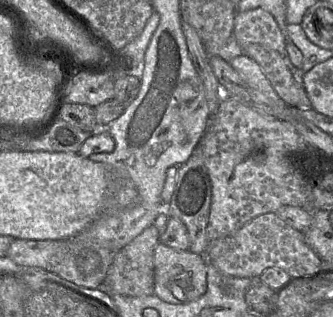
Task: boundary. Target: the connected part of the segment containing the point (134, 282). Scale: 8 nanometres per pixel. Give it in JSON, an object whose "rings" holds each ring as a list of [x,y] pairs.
{"rings":[[[151,225],[116,253],[102,284],[110,294],[154,294],[154,250],[160,234]]]}

